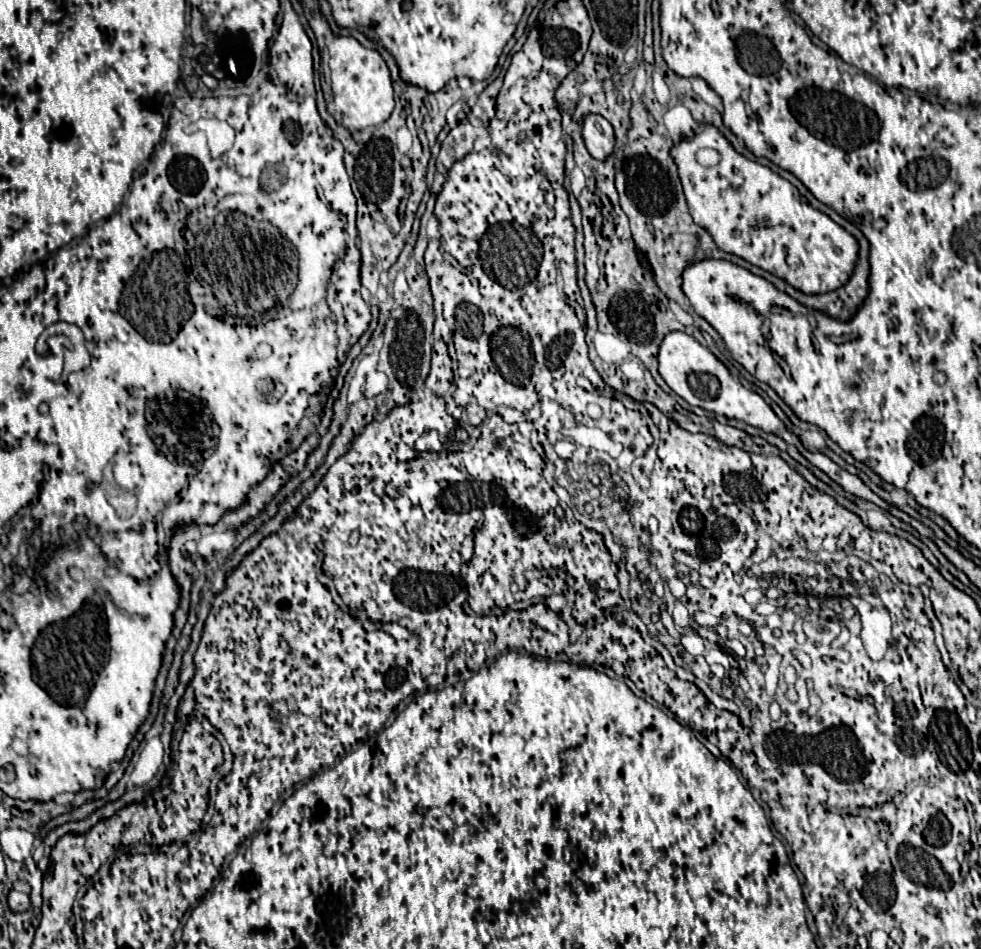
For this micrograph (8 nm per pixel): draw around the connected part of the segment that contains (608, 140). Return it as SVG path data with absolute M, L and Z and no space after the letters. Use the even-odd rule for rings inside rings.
M600 114L584 116L582 138L586 142L588 152L598 160L604 160L606 156L610 156L610 152L614 148L614 130L612 130L610 122L606 118L602 118Z

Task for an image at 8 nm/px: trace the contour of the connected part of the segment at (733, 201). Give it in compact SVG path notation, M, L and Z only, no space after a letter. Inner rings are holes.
M702 124L692 138L676 142L670 148L670 156L678 166L690 216L710 232L720 250L728 250L784 278L806 294L822 294L848 282L858 250L852 234L822 212L816 218L806 216L812 212L798 190L768 166L738 154L716 126ZM702 148L718 150L720 162L710 168L698 164L696 154Z

